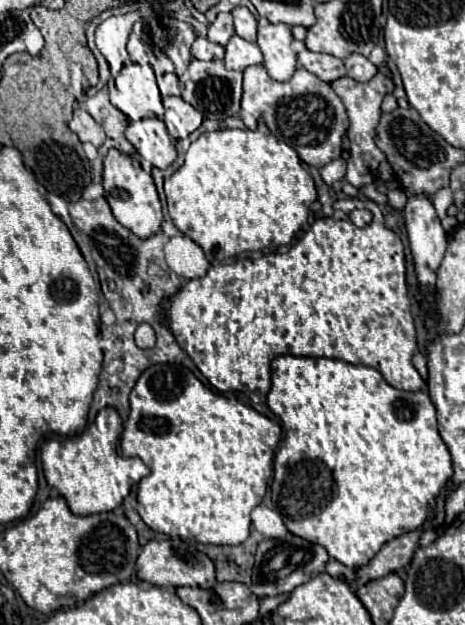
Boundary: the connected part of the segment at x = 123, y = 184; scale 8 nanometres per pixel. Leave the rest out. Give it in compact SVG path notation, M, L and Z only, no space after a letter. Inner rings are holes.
M110 149L104 159L104 173L102 173L102 187L104 197L116 217L116 221L124 227L128 227L136 237L148 239L160 231L162 223L162 205L156 193L156 185L152 181L152 175L142 169L142 165L116 149Z

